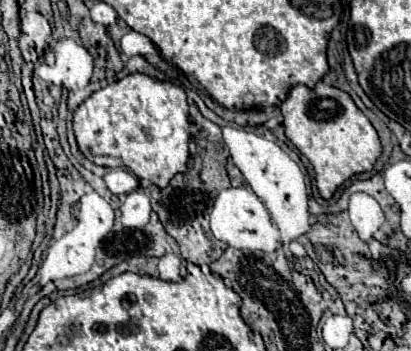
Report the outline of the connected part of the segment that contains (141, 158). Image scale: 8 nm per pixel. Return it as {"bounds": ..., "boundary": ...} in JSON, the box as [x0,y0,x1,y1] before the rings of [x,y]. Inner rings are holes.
{"bounds":[74,73,190,189],"boundary":[[[142,73],[128,75],[120,81],[114,81],[112,85],[92,93],[76,111],[74,111],[74,135],[78,141],[80,151],[86,159],[90,159],[96,165],[104,167],[128,167],[136,177],[146,179],[160,189],[164,189],[170,179],[176,173],[186,171],[188,163],[188,143],[190,143],[190,115],[188,115],[188,103],[186,93],[174,83],[158,81]]]}

